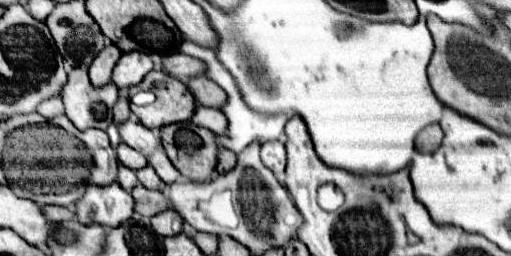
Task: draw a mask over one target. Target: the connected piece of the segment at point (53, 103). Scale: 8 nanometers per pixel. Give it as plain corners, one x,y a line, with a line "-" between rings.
51,97
47,101
43,101
39,107
37,107
37,113
43,115
45,119
53,119
55,115
61,115
63,113
63,103
59,97

